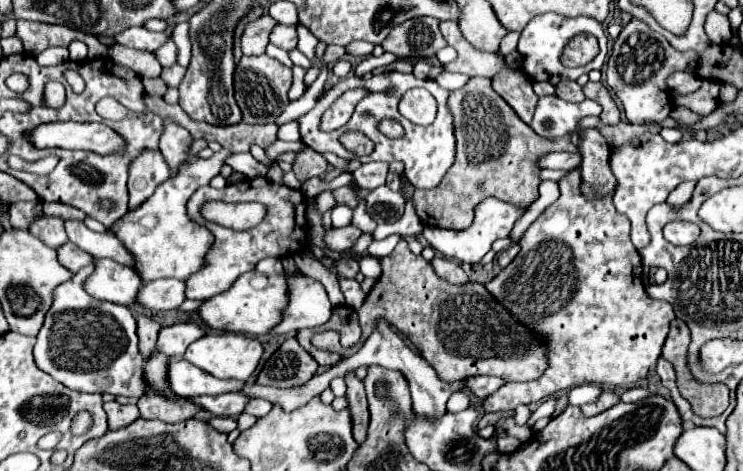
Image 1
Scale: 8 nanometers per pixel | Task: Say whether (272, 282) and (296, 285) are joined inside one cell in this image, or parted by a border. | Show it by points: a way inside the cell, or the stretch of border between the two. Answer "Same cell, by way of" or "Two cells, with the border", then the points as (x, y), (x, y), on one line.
Two cells, with the border (268, 336), (268, 333), (271, 331), (271, 328), (274, 328), (282, 320), (283, 310), (287, 307), (288, 304), (286, 280), (284, 277), (286, 273)

